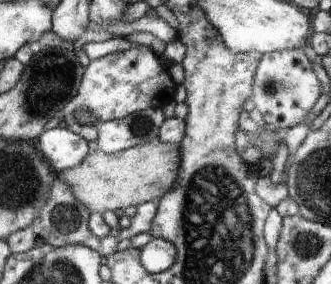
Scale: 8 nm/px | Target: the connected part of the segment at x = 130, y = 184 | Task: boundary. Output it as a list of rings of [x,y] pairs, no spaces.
[[[154,138],[148,143],[132,146],[118,153],[89,150],[80,165],[56,174],[56,179],[67,185],[70,191],[90,211],[116,211],[137,207],[146,202],[157,202],[174,183],[179,168],[179,147],[170,146]]]

